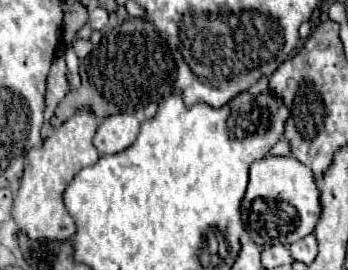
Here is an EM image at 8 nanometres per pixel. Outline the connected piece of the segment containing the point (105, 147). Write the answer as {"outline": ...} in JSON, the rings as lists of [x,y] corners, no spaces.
{"outline":[[[119,113],[107,117],[99,125],[93,137],[93,145],[101,155],[119,153],[125,151],[125,147],[129,147],[133,139],[137,139],[137,135],[139,135],[139,119],[129,113]]]}

